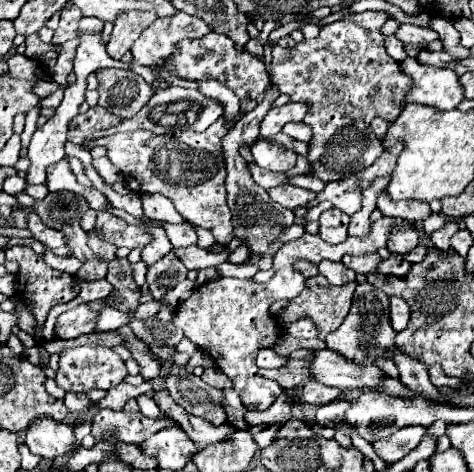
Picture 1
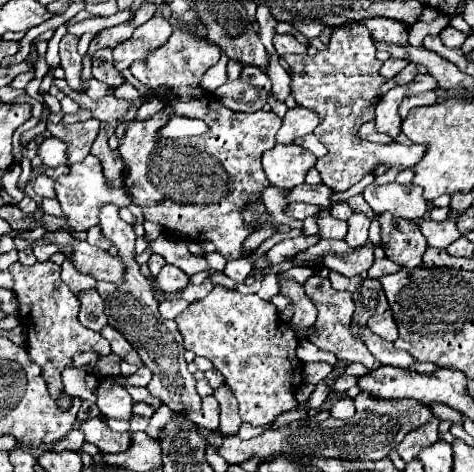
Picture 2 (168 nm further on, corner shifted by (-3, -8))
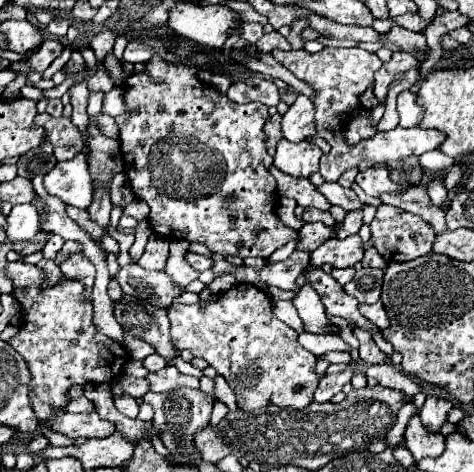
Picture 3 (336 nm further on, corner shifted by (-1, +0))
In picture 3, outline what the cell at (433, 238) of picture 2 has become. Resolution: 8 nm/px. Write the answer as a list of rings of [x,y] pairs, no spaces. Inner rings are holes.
[[[411,186],[409,192],[403,192],[401,196],[397,194],[385,194],[379,198],[381,204],[387,204],[387,206],[397,206],[405,212],[411,212],[411,214],[417,214],[421,216],[425,222],[429,222],[437,234],[445,232],[447,230],[447,224],[445,224],[445,212],[441,208],[437,208],[427,190],[423,186]]]

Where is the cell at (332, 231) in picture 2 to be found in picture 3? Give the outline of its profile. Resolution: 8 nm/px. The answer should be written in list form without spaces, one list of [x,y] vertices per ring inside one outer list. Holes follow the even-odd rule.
[[[305,208],[303,220],[305,222],[323,222],[327,226],[335,224],[335,220],[333,220],[333,216],[329,212],[321,212],[321,210],[315,210],[315,208]]]

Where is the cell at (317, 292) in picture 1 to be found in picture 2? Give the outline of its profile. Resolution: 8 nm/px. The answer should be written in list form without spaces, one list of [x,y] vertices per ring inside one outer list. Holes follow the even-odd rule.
[[[313,274],[303,284],[303,290],[307,292],[309,300],[317,306],[317,312],[319,312],[317,324],[315,324],[315,334],[309,336],[309,342],[313,342],[321,350],[327,350],[327,352],[335,354],[339,360],[345,360],[345,362],[361,362],[369,370],[379,368],[381,364],[371,356],[371,352],[367,350],[367,346],[359,338],[353,338],[353,334],[349,330],[349,322],[351,322],[351,316],[355,312],[355,302],[351,298],[351,292],[337,292],[337,290],[333,290],[329,279],[321,278],[317,274]]]

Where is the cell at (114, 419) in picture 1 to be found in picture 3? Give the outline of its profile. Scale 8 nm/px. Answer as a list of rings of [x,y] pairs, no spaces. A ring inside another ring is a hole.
[[[97,412],[85,414],[59,414],[51,420],[51,430],[65,434],[67,438],[105,438],[115,432],[115,426],[101,420]]]

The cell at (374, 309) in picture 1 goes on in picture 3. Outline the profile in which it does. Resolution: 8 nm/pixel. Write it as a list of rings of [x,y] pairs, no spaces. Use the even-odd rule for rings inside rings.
[[[361,268],[357,270],[355,278],[345,286],[345,292],[355,296],[361,304],[373,304],[379,300],[383,274],[385,270],[379,268]]]

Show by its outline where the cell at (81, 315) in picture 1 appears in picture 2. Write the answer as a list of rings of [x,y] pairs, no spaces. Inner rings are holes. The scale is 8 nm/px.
[[[87,290],[79,294],[79,300],[81,300],[79,322],[93,332],[101,332],[103,326],[107,326],[107,316],[103,314],[103,298],[97,294],[97,290]]]

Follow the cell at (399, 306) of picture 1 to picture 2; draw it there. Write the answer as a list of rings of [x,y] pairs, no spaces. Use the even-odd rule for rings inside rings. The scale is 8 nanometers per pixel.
[[[387,310],[381,316],[381,320],[379,320],[379,316],[373,316],[369,320],[369,328],[371,328],[371,332],[375,332],[381,338],[385,338],[387,342],[395,342],[399,338],[399,330],[397,330],[397,324],[395,324],[395,320],[391,316],[391,310]]]

